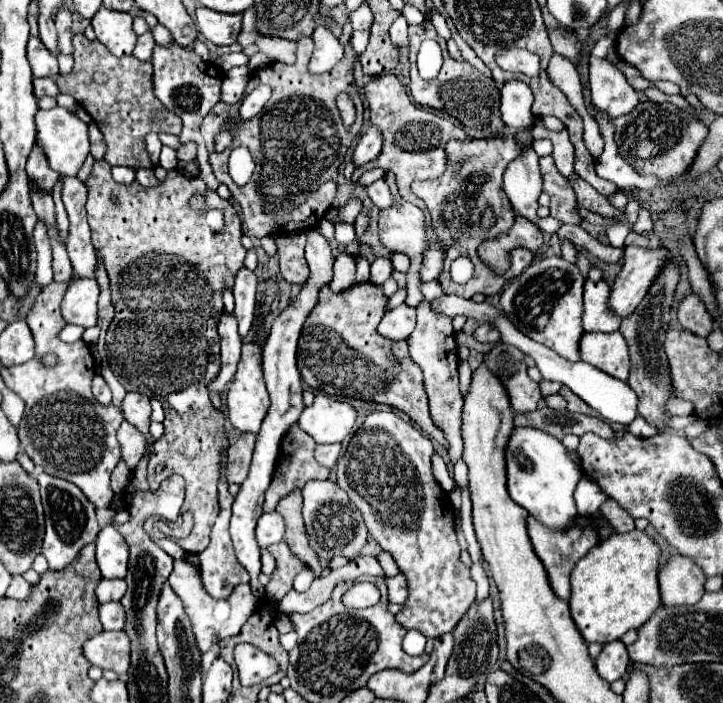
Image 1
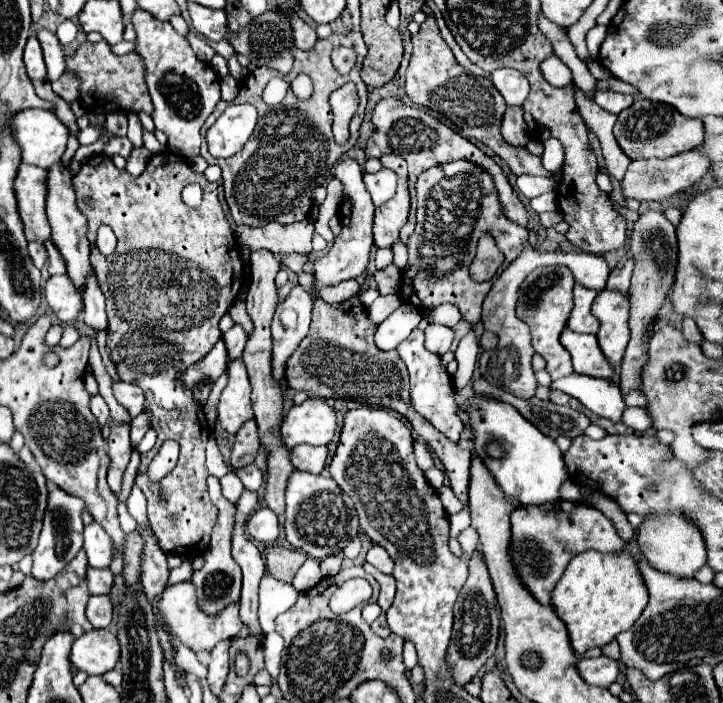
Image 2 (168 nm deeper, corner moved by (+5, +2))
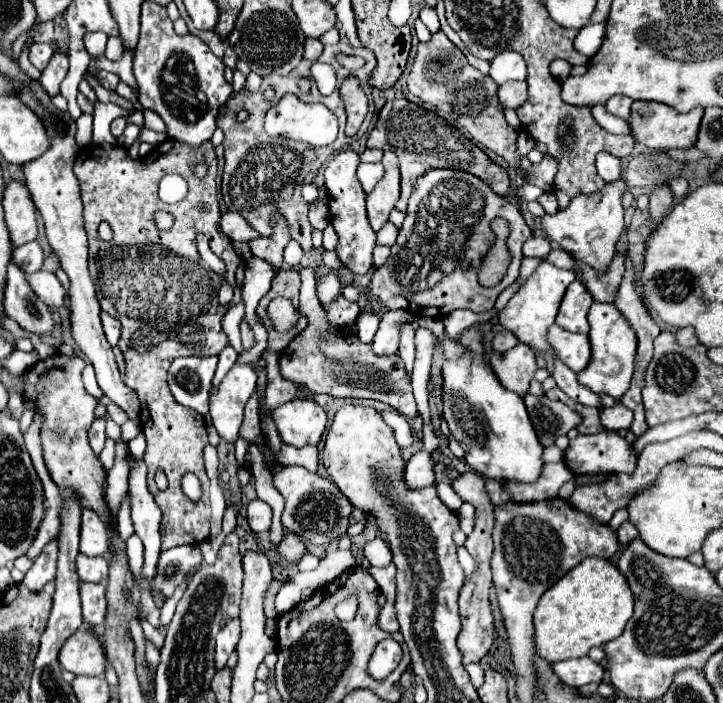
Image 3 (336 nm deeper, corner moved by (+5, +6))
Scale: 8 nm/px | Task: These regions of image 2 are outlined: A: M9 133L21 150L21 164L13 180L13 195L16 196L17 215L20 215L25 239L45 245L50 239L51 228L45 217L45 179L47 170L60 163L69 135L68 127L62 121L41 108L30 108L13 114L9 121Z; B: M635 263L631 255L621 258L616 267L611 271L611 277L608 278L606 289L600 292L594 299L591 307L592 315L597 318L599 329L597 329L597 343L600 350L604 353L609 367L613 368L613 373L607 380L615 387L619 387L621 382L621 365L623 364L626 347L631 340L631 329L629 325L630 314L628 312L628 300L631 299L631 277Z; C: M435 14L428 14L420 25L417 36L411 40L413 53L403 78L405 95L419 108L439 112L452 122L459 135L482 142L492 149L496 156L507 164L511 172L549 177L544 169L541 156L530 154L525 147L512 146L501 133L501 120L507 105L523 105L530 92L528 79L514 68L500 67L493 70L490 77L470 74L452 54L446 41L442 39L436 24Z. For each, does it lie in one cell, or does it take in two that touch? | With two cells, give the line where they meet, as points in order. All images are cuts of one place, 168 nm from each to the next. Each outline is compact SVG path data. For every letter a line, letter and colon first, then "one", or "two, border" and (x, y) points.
A: two, border (21, 163), (30, 163), (43, 167), (46, 170)
B: two, border (606, 290), (617, 290), (627, 300)
C: two, border (490, 76), (493, 85), (503, 97), (506, 105)

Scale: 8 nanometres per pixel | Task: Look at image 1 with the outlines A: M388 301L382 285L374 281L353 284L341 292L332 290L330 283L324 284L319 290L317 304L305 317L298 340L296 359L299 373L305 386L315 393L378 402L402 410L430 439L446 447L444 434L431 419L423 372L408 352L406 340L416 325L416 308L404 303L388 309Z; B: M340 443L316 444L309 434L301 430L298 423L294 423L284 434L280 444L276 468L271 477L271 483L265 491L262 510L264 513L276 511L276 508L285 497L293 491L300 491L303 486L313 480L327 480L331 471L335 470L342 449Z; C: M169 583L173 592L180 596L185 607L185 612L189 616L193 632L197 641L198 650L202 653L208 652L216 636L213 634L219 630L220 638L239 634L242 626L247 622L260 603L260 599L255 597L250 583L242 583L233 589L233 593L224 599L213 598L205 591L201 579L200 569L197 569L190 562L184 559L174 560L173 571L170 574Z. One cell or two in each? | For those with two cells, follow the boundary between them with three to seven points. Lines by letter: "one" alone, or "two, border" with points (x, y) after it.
A: two, border (387, 308), (383, 312), (376, 329), (387, 338), (405, 340)
B: two, border (318, 444), (314, 448), (314, 457), (332, 470)
C: one

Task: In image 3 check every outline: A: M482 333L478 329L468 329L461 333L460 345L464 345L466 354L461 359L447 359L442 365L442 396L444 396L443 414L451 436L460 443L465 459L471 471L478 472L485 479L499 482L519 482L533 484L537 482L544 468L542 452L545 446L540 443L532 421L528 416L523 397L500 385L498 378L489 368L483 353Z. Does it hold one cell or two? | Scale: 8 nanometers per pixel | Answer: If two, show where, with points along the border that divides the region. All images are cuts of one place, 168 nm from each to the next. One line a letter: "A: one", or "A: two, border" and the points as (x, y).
A: one

